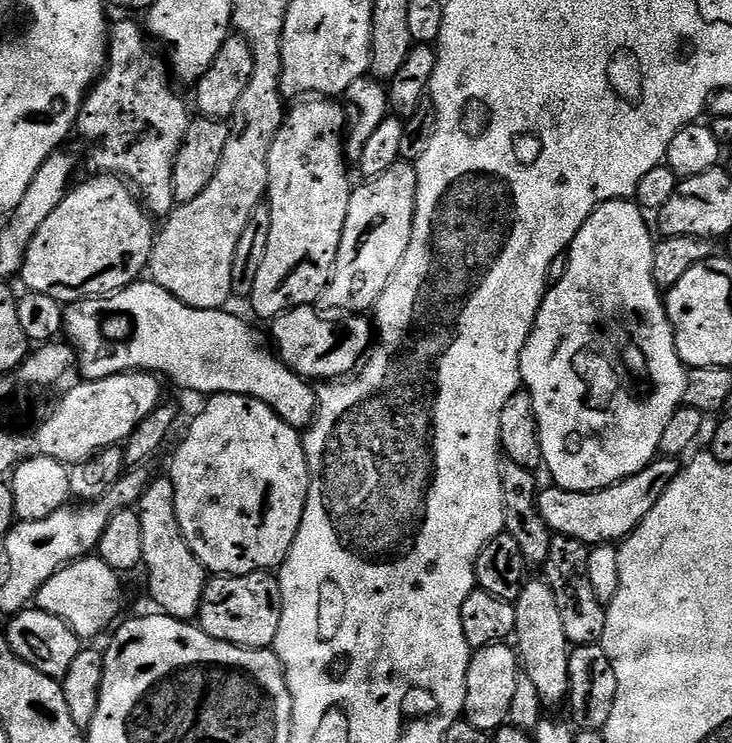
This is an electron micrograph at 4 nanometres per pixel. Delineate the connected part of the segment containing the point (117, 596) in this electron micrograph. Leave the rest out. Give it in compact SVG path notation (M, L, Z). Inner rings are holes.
M89 554L58 569L42 586L42 590L38 590L34 604L46 614L62 618L82 642L92 642L95 636L102 635L104 631L107 633L117 623L116 615L124 604L124 588L120 580L121 573L106 566L99 555Z

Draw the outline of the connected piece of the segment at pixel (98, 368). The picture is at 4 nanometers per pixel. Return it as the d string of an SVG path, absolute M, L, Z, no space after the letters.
M141 278L135 284L128 284L122 290L111 292L108 296L90 296L87 300L75 300L73 304L67 305L64 309L64 332L73 349L78 353L78 372L80 368L79 375L83 379L97 380L98 378L110 378L119 372L135 371L150 372L160 378L169 376L178 387L185 388L188 392L197 392L200 398L217 396L218 394L238 394L239 396L249 396L258 402L266 402L266 406L270 406L274 410L274 414L278 414L278 418L282 418L282 422L286 422L291 428L297 430L307 430L312 424L312 419L316 416L316 388L303 376L290 370L290 366L283 364L275 351L265 341L265 345L260 341L259 334L242 317L235 316L234 313L228 311L219 308L198 310L194 306L186 306L182 302L178 302L178 298L174 298L174 294L170 294L170 290L162 290L162 286L158 286L150 278Z

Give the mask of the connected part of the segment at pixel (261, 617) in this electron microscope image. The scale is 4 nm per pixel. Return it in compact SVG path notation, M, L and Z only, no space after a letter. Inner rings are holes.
M271 571L251 572L245 576L216 574L204 587L198 627L218 642L239 648L271 649L276 642L281 618L280 581Z

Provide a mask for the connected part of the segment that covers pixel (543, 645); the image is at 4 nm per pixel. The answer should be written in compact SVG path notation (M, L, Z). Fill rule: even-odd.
M532 578L525 579L524 585L522 586L522 594L514 601L515 606L515 630L513 632L514 640L517 640L518 646L516 645L517 657L522 669L522 672L530 678L533 685L538 691L538 698L542 704L543 709L550 710L550 708L556 708L560 704L561 706L567 701L568 690L569 690L569 651L570 645L566 634L563 633L562 616L558 611L558 604L554 600L554 590L550 590L547 580L543 578L537 578L537 580L532 580Z

